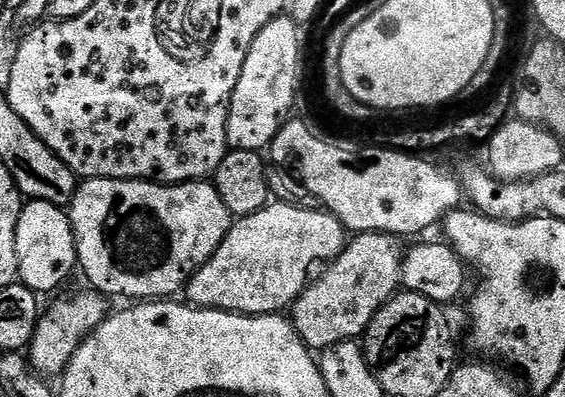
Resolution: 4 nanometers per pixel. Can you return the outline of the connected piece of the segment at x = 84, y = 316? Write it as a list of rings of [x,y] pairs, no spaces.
[[[88,289],[85,295],[76,295],[73,299],[60,299],[52,308],[41,314],[36,332],[30,344],[30,362],[35,371],[45,377],[63,376],[74,353],[81,347],[85,339],[102,325],[110,314],[109,300],[95,290]]]

